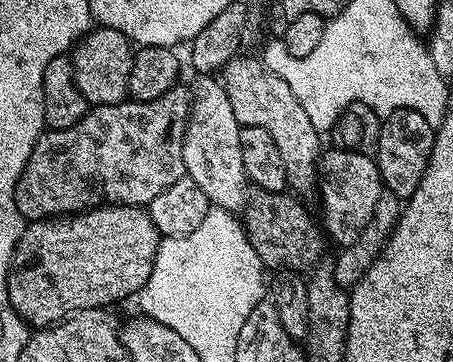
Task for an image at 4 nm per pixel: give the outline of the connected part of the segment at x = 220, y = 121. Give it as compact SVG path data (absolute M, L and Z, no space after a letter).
M209 75L200 76L193 85L194 100L184 135L183 161L186 176L198 183L212 206L232 213L247 204L247 178L243 151L239 147L242 126L235 119L224 85Z

